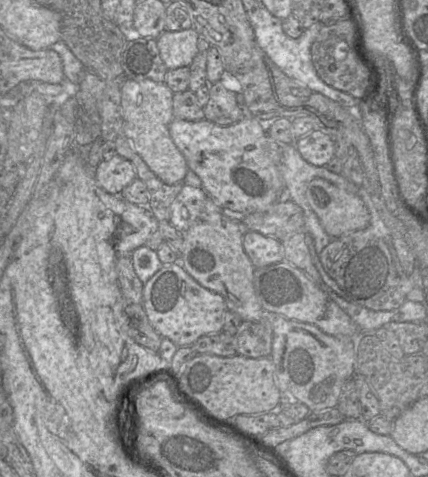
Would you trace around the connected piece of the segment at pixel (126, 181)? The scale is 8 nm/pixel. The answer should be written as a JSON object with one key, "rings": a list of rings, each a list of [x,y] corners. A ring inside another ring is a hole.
{"rings":[[[119,155],[100,162],[94,176],[98,186],[111,195],[120,195],[137,178],[133,164]]]}

